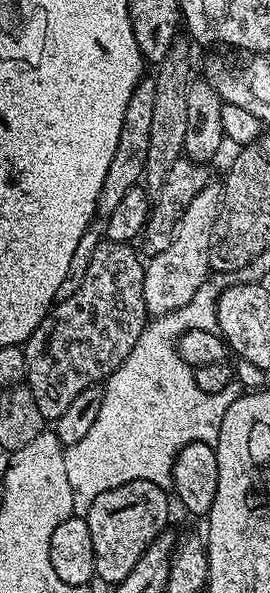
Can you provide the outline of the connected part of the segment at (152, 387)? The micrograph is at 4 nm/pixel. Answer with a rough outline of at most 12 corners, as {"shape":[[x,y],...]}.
{"shape":[[180,312],[145,325],[65,449],[73,515],[130,480],[171,487],[214,444],[236,384],[208,394],[176,351]]}

